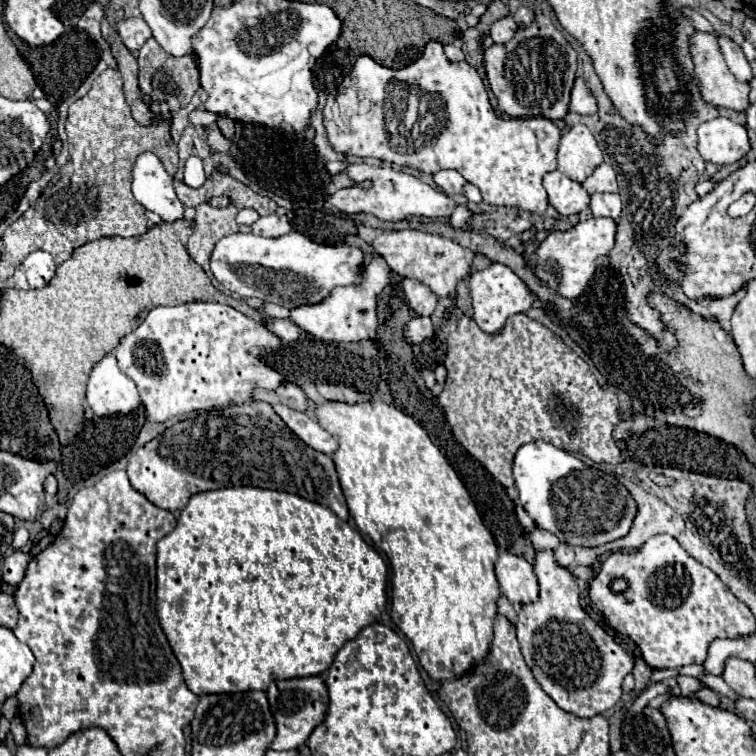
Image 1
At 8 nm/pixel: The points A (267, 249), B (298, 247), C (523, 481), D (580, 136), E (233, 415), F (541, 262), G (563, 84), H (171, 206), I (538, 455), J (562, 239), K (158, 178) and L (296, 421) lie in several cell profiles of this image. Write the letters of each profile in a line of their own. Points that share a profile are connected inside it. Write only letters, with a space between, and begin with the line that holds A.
A B
C I
D
E
F J
G
H K
L

